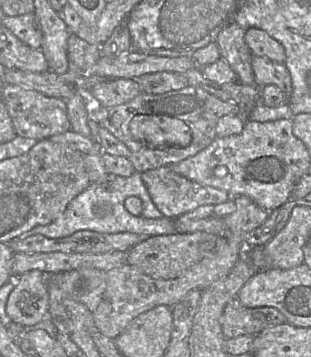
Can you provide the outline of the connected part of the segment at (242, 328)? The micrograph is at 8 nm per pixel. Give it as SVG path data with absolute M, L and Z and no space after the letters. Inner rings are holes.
M238 296L232 298L225 306L222 316L220 318L220 324L222 332L226 339L232 339L242 335L257 335L262 330L288 323L285 316L274 307L257 307L248 308L244 306Z

